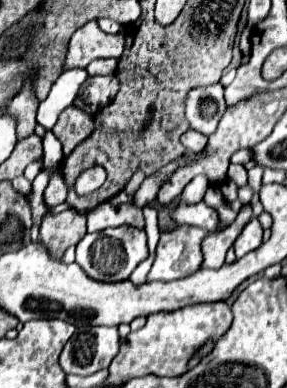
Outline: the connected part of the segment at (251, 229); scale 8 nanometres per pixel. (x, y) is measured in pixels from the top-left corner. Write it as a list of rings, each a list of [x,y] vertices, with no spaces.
[[[252,217],[250,223],[242,229],[242,233],[238,235],[238,239],[236,239],[236,243],[234,243],[236,257],[242,257],[242,255],[254,251],[256,247],[260,247],[262,235],[264,235],[264,229],[262,229],[260,221],[258,221],[256,217]]]

